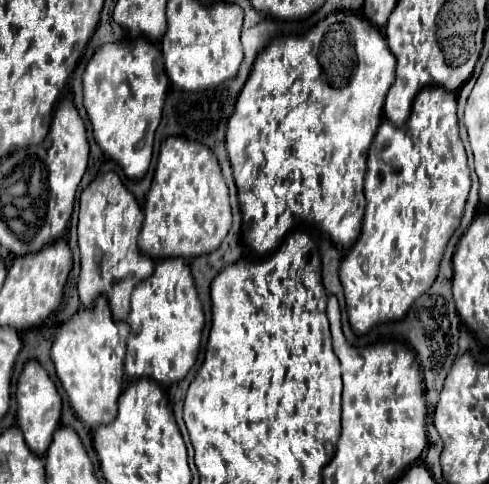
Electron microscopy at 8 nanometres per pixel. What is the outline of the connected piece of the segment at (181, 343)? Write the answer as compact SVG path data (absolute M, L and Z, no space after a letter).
M166 258L164 262L158 262L154 274L134 288L128 326L130 336L124 370L130 378L174 384L190 372L200 352L204 312L190 266L184 258Z

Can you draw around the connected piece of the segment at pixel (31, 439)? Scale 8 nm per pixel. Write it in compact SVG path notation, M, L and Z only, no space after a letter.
M30 360L20 378L18 378L18 390L16 390L16 402L18 402L18 416L16 416L16 426L24 432L24 440L28 444L28 448L42 456L46 454L50 442L52 442L52 434L56 432L56 428L60 426L60 416L62 416L62 398L56 390L56 384L50 380L48 372L36 362Z

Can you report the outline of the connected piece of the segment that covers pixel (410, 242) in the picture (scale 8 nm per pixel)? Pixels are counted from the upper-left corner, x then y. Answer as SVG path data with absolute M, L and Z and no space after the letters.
M424 88L412 106L412 114L404 126L396 128L384 120L368 152L368 172L364 178L366 216L362 236L352 246L340 266L340 282L344 286L348 320L356 336L364 336L376 324L402 320L410 306L436 280L438 266L446 244L460 226L464 204L470 194L470 170L466 152L458 134L456 94L442 88Z

